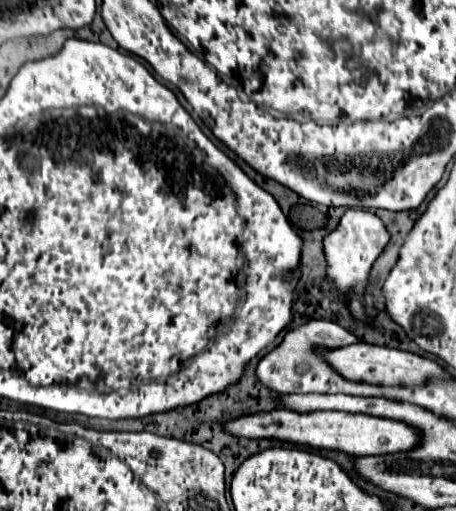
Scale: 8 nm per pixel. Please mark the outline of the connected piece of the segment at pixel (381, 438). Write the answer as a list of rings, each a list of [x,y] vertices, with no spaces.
[[[259,411],[253,415],[241,415],[223,423],[223,431],[233,437],[245,439],[275,439],[287,443],[299,443],[313,449],[343,451],[349,455],[383,455],[395,451],[407,451],[417,445],[417,431],[409,425],[393,419],[381,419],[361,413],[343,413],[343,411],[313,411],[313,413],[295,413],[295,411]]]

